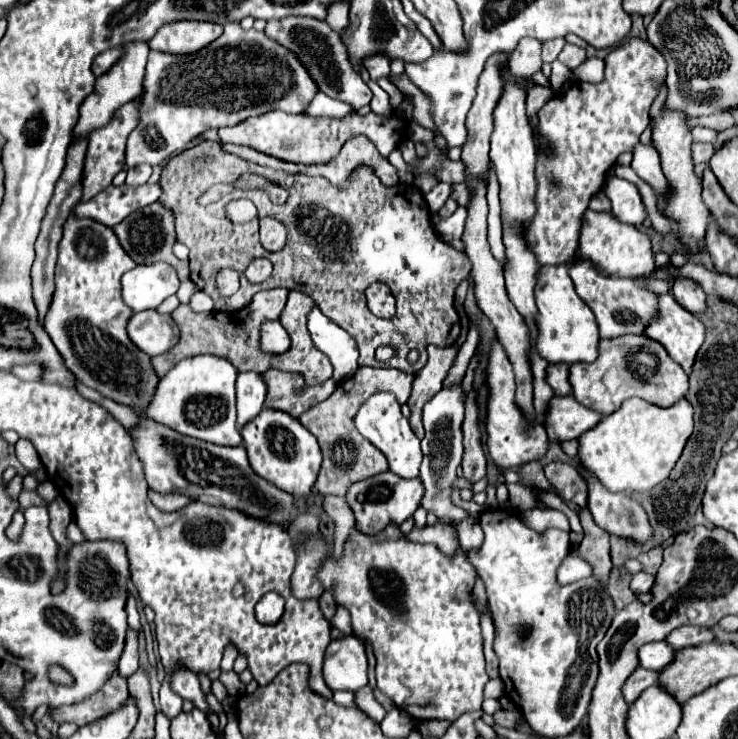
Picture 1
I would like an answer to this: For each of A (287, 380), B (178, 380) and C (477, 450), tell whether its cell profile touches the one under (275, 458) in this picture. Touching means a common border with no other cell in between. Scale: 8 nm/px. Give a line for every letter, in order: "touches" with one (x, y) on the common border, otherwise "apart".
A: touches (282, 411)
B: touches (241, 436)
C: apart

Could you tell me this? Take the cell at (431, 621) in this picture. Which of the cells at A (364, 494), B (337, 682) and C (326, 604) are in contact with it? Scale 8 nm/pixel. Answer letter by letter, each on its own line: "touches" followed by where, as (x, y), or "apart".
A: touches (374, 534)
B: touches (359, 638)
C: touches (333, 596)

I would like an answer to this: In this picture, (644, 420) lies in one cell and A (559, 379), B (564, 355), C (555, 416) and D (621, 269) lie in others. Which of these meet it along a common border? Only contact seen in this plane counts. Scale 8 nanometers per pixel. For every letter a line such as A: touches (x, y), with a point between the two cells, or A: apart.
A: apart
B: apart
C: touches (591, 428)
D: apart

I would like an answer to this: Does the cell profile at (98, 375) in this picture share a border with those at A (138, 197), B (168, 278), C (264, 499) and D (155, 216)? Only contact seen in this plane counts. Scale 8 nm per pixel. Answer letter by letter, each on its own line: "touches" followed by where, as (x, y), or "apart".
A: touches (93, 221)
B: touches (121, 289)
C: touches (139, 408)
D: touches (123, 247)

